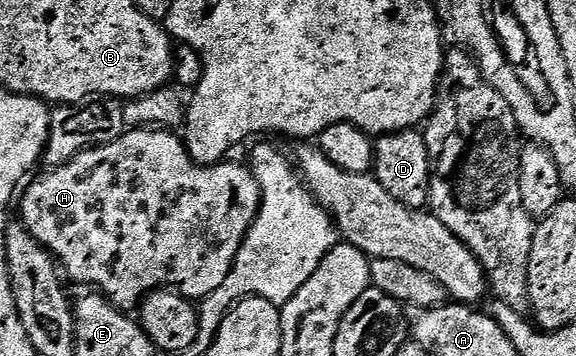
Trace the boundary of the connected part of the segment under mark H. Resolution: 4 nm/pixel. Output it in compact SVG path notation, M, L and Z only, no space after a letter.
M166 128L127 129L126 133L116 140L80 152L80 156L68 160L68 164L47 169L45 171L47 174L40 175L34 183L31 181L20 194L20 202L22 198L20 225L38 243L46 247L55 263L60 267L61 273L67 279L70 277L72 281L79 282L82 286L90 286L86 288L97 292L111 306L123 312L137 311L141 307L142 299L147 294L163 288L172 290L176 294L182 294L185 298L191 300L201 300L208 297L212 292L216 292L216 288L220 288L220 284L224 284L224 276L228 276L228 272L236 260L236 252L240 248L244 236L252 228L262 203L260 184L249 165L223 160L216 166L200 166L192 160L192 156L186 151L185 141L179 135L177 138L174 134L177 133Z

